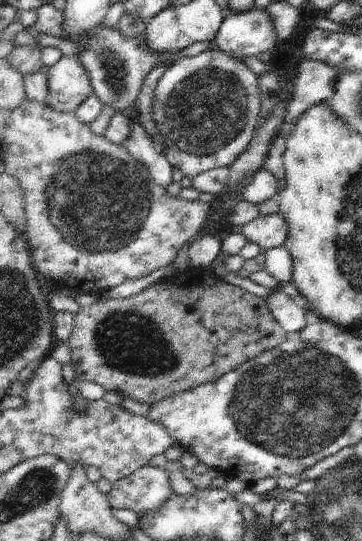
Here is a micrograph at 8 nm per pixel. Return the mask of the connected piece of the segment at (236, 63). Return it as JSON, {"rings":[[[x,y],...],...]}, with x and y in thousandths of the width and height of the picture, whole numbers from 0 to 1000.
{"rings":[[[569,92],[533,105],[500,107],[464,126],[425,168],[425,222],[453,250],[453,283],[508,323],[539,331],[566,316],[641,309],[688,275],[713,246],[727,189],[721,142],[680,111],[622,94]]]}

